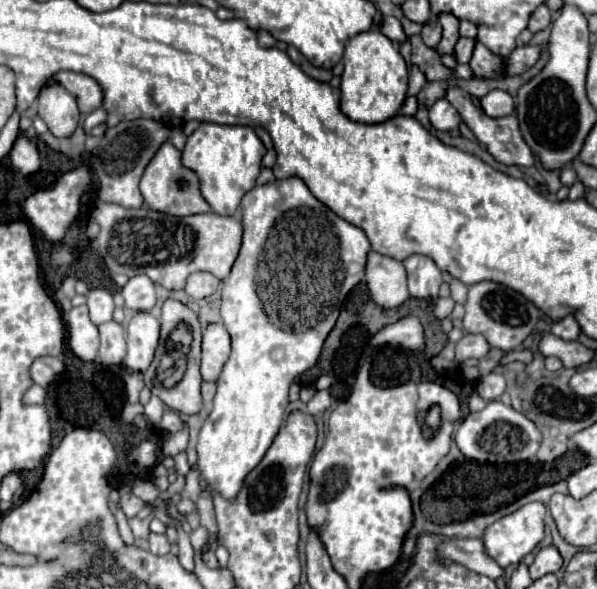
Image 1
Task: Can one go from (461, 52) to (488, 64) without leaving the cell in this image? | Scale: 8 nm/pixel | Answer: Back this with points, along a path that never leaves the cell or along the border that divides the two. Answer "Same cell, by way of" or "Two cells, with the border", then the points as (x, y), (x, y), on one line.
Two cells, with the border (469, 64), (472, 55), (472, 48), (474, 48), (476, 41)

